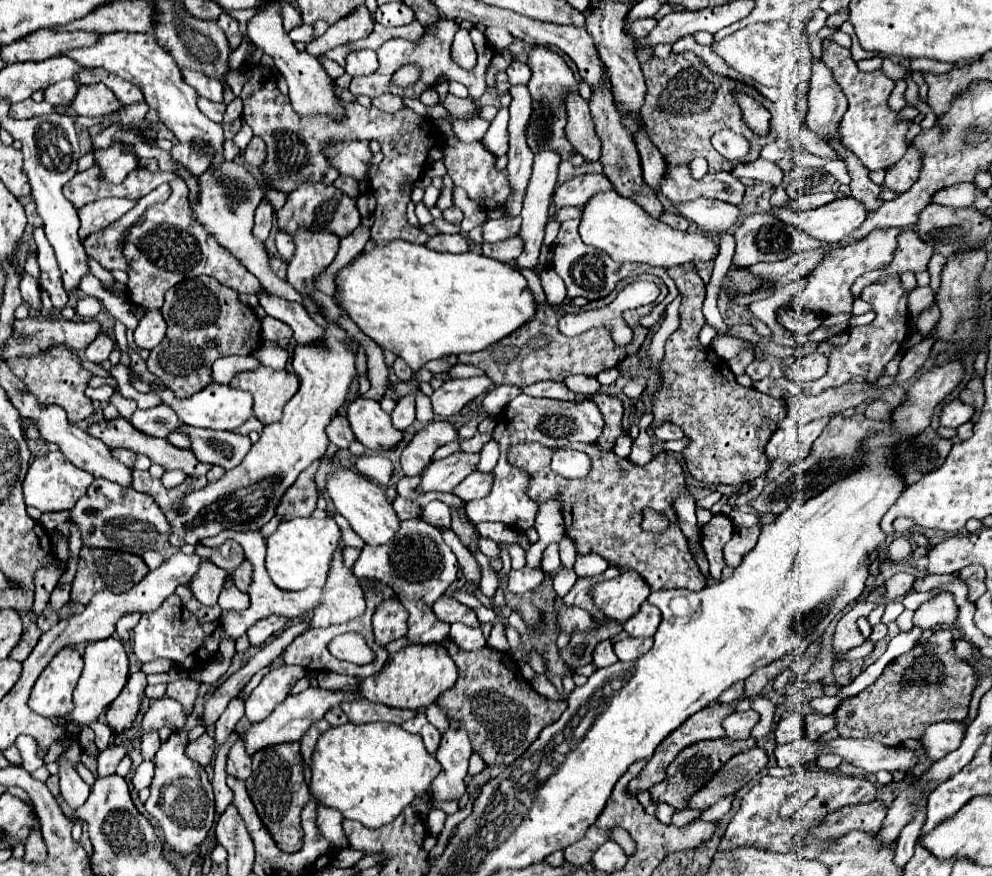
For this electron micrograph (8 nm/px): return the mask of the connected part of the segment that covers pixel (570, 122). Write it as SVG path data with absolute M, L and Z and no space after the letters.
M579 92L565 96L567 108L567 138L577 152L585 156L585 162L593 162L601 156L601 140L597 140L595 124L589 112L589 102Z

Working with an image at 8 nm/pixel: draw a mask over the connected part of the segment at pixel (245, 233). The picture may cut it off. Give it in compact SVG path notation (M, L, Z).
M223 162L215 172L207 170L205 174L199 176L199 186L201 186L201 196L199 204L191 206L195 218L207 228L209 234L217 238L221 246L225 246L251 274L257 276L261 286L267 292L273 292L285 300L301 302L301 296L281 278L277 278L271 268L269 268L269 254L261 242L257 242L251 234L253 228L253 214L259 202L263 200L263 188L255 180L255 176L239 162Z

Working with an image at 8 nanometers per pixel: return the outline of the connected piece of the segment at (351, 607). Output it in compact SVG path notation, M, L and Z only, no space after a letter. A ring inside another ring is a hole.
M339 550L331 562L329 580L323 588L323 600L309 620L309 630L355 620L361 612L365 612L365 596L353 572L343 566Z

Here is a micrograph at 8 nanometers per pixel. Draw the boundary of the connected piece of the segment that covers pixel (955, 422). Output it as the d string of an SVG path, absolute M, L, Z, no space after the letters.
M951 400L949 404L943 406L941 410L941 416L939 416L939 422L941 426L951 426L951 428L957 428L961 424L965 424L971 416L973 416L973 408L959 402L959 400Z

